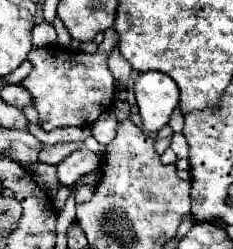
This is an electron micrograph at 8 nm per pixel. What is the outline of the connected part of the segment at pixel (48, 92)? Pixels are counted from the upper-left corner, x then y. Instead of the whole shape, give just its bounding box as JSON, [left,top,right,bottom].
[23,29,117,131]

